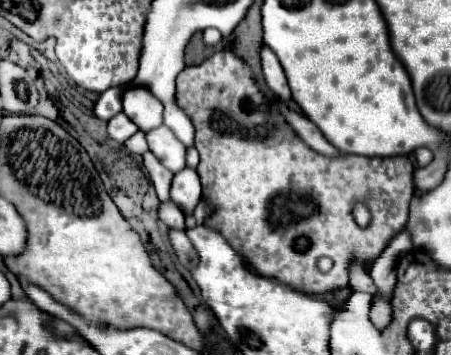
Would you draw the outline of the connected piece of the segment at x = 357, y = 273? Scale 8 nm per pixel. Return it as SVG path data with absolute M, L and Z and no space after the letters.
M352 261L350 267L348 267L348 277L350 277L348 285L352 287L352 291L366 291L366 293L372 293L372 295L376 293L376 287L374 287L370 273L368 273L364 263Z

